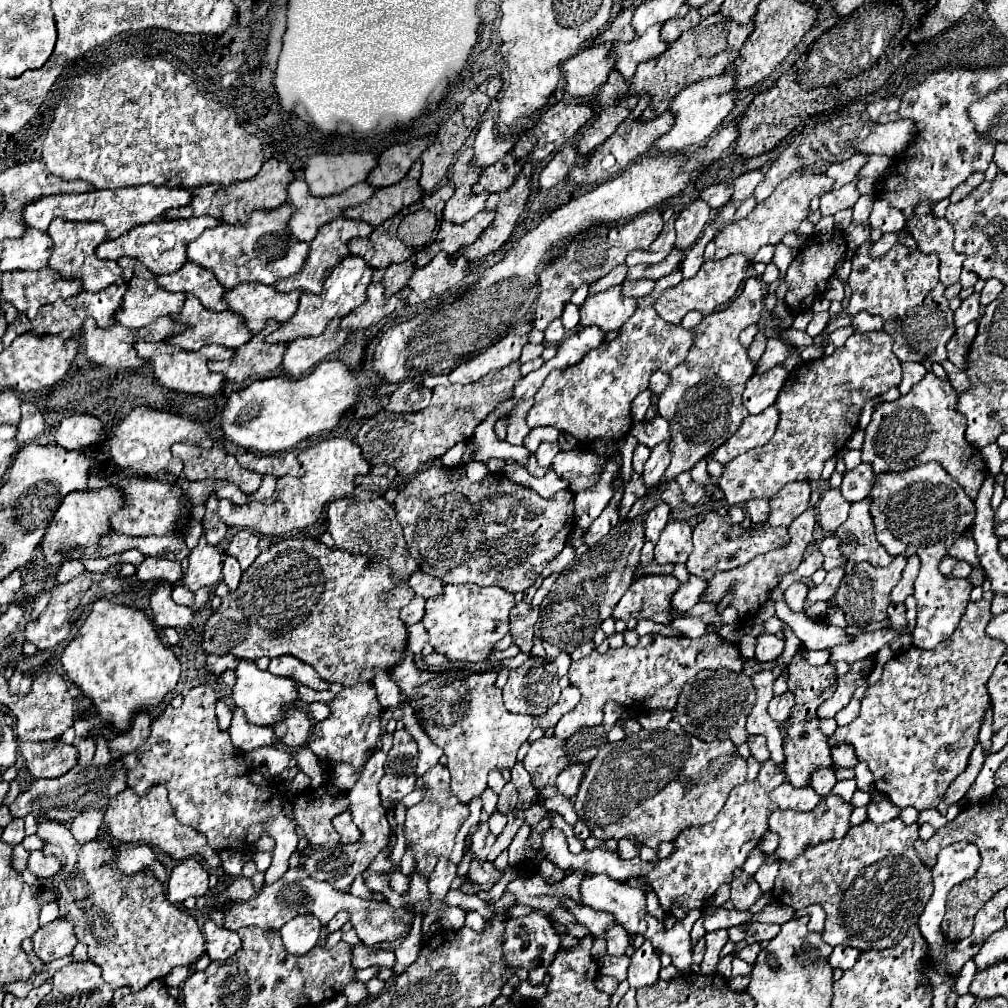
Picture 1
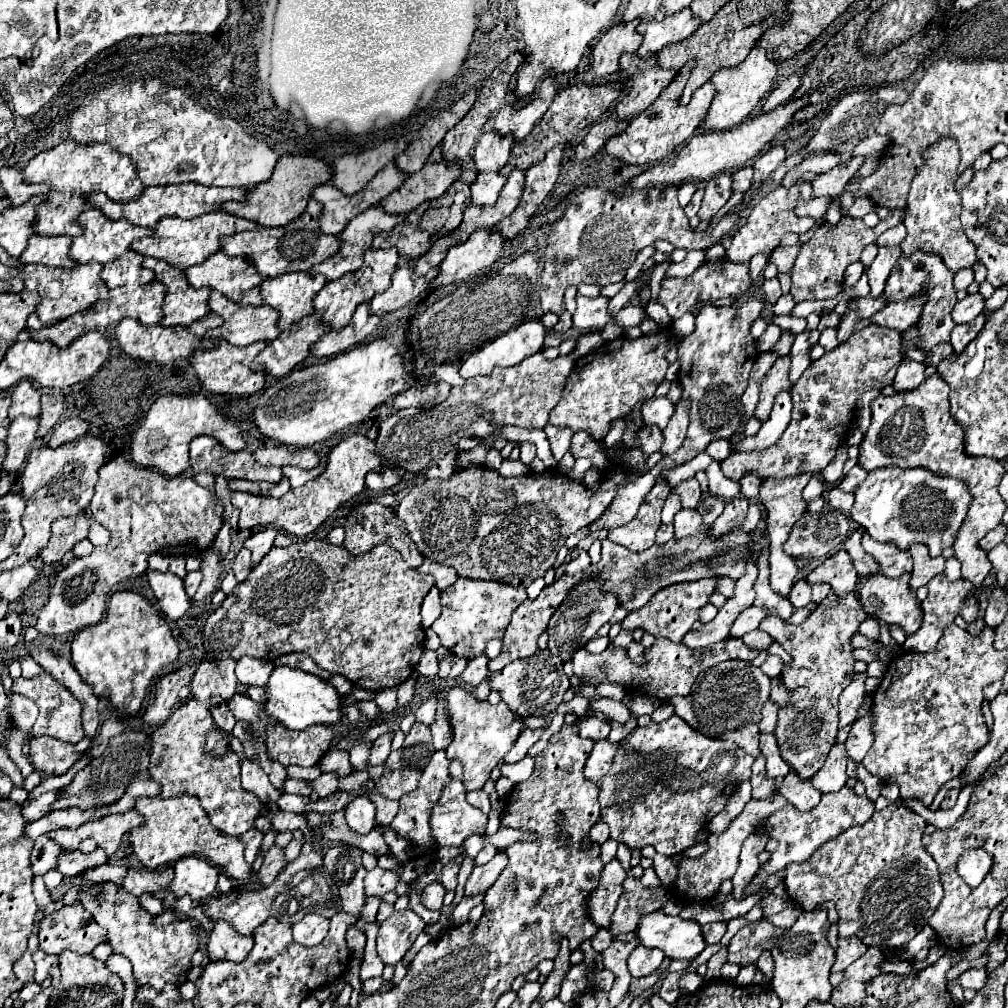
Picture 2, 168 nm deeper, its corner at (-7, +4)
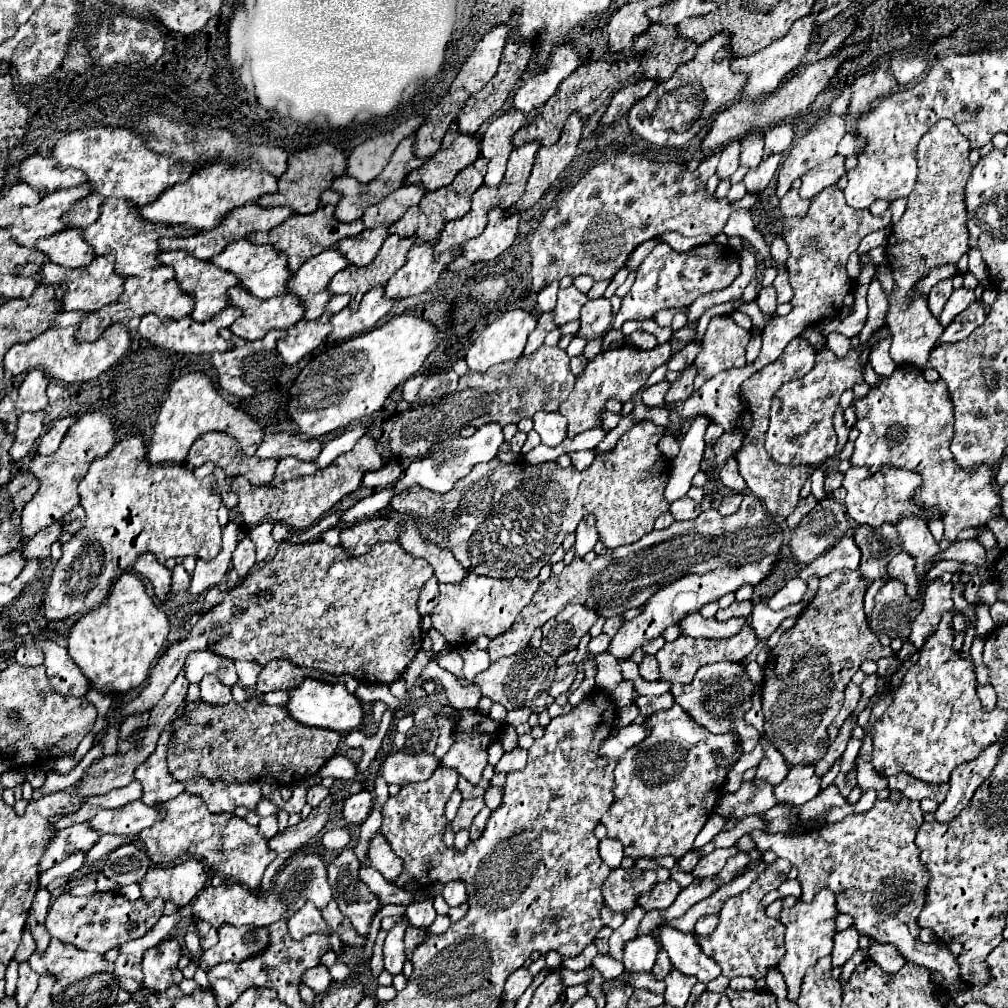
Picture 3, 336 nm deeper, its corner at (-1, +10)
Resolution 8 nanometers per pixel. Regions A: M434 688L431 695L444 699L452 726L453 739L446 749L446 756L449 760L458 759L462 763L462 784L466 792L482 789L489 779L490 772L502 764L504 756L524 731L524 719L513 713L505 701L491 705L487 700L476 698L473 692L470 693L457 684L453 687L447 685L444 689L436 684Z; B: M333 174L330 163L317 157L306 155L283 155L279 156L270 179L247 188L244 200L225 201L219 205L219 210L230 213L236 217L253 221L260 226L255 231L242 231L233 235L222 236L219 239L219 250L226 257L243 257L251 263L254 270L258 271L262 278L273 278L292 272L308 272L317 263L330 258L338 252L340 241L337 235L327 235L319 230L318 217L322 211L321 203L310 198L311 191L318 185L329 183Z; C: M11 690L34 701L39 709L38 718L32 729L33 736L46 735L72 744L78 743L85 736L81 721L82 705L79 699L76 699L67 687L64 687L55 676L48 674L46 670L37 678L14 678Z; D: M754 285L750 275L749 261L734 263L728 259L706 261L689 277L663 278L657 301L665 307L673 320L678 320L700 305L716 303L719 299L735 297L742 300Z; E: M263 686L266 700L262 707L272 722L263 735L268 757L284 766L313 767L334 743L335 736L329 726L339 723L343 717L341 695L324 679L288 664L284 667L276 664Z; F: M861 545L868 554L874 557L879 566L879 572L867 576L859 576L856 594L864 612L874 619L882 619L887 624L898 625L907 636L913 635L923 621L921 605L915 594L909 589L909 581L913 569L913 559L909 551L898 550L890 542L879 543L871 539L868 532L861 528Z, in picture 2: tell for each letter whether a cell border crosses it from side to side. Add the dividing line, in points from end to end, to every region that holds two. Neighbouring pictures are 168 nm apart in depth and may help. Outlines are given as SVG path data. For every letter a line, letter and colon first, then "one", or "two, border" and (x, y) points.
A: one
B: two, border (310, 198), (301, 213), (287, 223), (280, 226), (260, 226)
C: one
D: one
E: two, border (272, 725), (280, 723), (294, 729), (319, 723), (328, 726)
F: two, border (879, 571), (890, 577), (896, 577), (903, 572), (910, 572)

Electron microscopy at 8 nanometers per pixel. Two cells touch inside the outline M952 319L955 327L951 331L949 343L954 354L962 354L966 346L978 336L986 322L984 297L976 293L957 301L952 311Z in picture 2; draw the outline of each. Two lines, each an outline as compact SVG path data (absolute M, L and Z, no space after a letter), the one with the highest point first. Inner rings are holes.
M976 293L957 301L952 311L952 319L954 324L970 323L983 313L985 313L985 299L980 293Z
M983 313L978 315L974 321L970 321L970 323L955 324L954 329L951 331L949 340L951 347L953 347L954 354L962 354L962 351L966 349L966 346L968 346L968 344L978 336L986 319L986 313Z

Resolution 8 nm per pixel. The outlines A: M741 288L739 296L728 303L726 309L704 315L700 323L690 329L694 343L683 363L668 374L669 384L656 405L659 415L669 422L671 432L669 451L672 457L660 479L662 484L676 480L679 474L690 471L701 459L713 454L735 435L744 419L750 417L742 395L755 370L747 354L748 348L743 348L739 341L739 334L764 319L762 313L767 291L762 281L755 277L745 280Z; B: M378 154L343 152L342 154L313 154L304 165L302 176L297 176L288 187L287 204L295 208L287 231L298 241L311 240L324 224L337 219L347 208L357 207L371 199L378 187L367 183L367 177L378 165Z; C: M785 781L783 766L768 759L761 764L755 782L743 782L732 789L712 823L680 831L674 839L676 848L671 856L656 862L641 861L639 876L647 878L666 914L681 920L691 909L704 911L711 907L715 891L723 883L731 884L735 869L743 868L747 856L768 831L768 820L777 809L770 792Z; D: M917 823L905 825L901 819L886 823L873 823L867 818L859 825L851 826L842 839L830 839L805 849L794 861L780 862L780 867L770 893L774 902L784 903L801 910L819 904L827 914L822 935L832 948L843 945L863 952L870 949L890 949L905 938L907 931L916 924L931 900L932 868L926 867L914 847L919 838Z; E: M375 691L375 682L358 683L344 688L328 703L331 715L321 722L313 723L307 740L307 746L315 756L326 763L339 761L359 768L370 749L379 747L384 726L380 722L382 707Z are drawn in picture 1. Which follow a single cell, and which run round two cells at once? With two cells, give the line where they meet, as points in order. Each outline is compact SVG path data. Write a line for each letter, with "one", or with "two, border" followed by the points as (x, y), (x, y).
A: one
B: two, border (302, 176), (309, 191), (315, 196), (331, 196), (342, 192), (357, 182), (365, 181)
C: one
D: one
E: one

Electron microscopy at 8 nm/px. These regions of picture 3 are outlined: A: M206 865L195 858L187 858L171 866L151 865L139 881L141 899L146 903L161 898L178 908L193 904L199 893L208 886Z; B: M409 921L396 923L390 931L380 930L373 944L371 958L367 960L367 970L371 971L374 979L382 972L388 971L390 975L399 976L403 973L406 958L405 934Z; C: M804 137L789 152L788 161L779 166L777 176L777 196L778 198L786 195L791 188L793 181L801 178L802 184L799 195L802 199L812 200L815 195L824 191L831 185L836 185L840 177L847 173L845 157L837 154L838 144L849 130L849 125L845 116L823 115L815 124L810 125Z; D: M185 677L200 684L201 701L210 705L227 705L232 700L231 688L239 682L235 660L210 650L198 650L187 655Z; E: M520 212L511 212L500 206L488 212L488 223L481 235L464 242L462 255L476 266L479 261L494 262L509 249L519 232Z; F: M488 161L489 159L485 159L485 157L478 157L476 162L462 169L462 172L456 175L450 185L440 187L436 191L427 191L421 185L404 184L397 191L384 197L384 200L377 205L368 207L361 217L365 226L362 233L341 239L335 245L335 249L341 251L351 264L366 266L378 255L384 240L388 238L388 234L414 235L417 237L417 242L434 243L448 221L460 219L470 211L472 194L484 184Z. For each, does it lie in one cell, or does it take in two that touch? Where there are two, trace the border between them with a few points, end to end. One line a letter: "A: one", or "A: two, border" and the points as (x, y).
A: one
B: two, border (387, 932), (384, 936), (383, 944), (385, 969)
C: two, border (837, 154), (827, 158), (820, 164), (816, 164), (801, 178)
D: two, border (199, 683), (206, 675), (214, 675), (230, 688)
E: one
F: two, border (427, 191), (417, 204), (412, 205), (388, 229), (389, 233)

